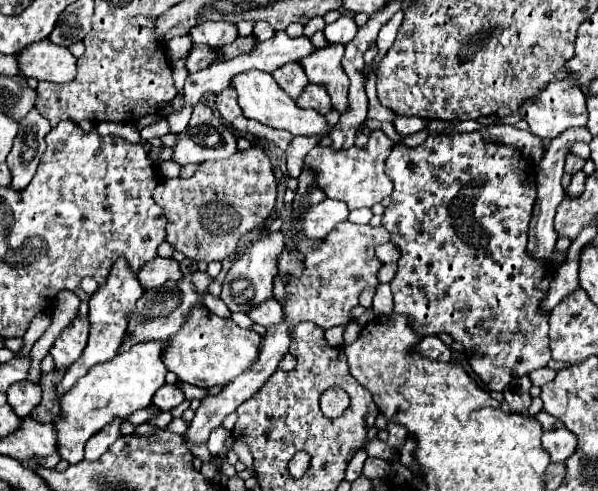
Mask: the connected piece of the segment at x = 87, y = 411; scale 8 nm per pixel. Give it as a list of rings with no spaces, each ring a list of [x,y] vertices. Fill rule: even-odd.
[[[140,342],[130,350],[120,352],[110,362],[94,366],[68,394],[60,400],[62,420],[54,422],[60,438],[58,454],[70,464],[78,464],[84,458],[86,440],[96,434],[102,426],[112,422],[112,418],[126,418],[132,412],[150,406],[154,392],[164,384],[168,368],[162,362],[162,354],[168,348],[168,342]]]

